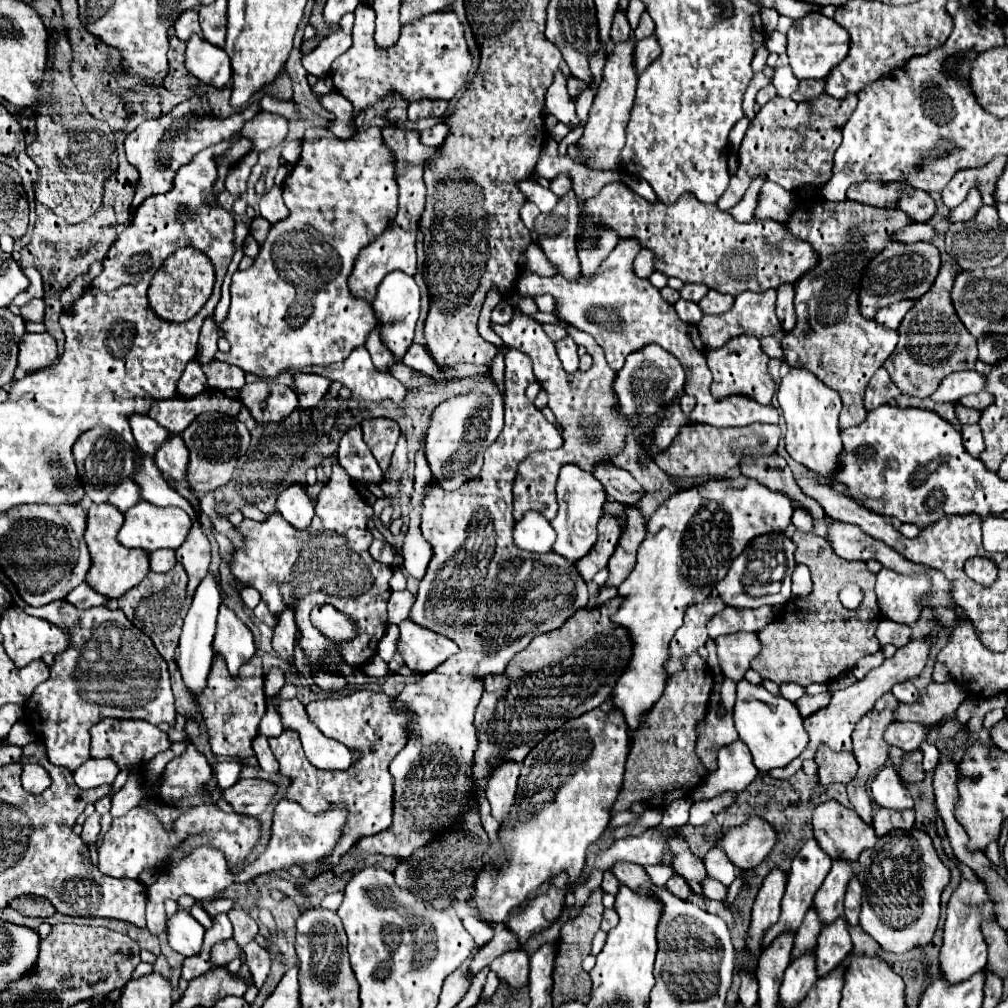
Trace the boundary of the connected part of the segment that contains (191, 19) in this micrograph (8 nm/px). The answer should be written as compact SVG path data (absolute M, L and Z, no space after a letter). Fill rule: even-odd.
M187 10L181 14L179 22L175 24L175 34L177 38L181 38L183 42L187 42L193 34L201 34L201 26L199 26L199 20L197 20L197 12L195 10Z

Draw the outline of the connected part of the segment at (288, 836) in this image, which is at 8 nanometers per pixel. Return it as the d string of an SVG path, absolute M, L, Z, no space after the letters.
M281 800L275 806L273 824L271 824L271 840L265 852L251 864L245 864L245 868L237 874L237 882L249 882L259 874L275 872L281 868L289 868L295 862L319 862L329 854L329 850L335 848L335 842L339 840L339 830L343 828L343 806L331 806L327 814L307 814L301 806L295 806L295 802Z

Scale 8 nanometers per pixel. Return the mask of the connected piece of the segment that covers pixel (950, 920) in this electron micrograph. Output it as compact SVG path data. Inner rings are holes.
M961 872L959 886L953 892L947 906L945 934L943 934L941 954L939 954L939 972L949 984L965 982L975 972L987 966L987 944L981 938L981 930L979 930L979 920L987 918L987 914L995 914L995 910L987 902L987 892L983 882L973 872Z

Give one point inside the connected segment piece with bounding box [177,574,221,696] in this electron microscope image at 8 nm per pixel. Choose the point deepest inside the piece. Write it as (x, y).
(196, 647)

